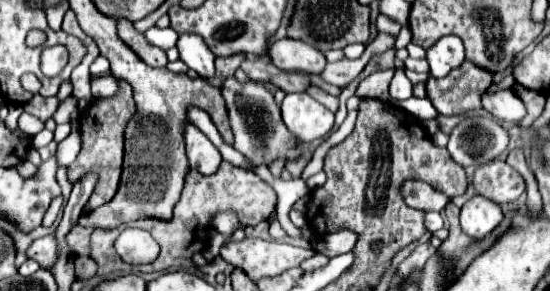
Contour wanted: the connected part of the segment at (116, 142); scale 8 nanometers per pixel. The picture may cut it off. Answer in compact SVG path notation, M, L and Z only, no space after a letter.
M120 81L118 97L110 99L94 99L94 105L86 109L86 113L80 113L80 131L82 131L82 151L78 153L76 161L68 167L70 181L78 181L86 175L86 171L98 171L100 179L98 185L86 203L86 209L92 211L104 203L108 203L120 185L122 175L122 159L124 159L124 129L126 123L136 115L136 103L132 99L132 89L126 81Z

